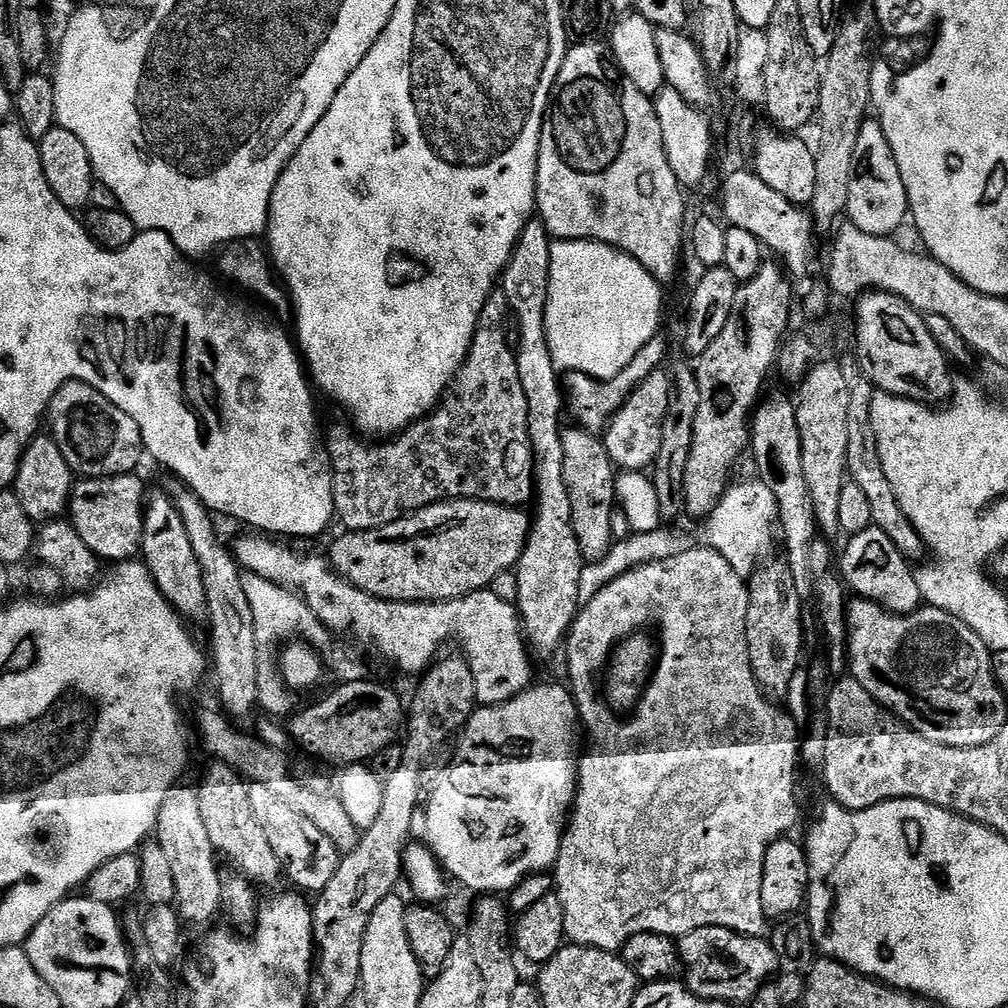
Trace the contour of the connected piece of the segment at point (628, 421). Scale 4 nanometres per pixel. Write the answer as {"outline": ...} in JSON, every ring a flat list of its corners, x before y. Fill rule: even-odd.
{"outline":[[657,372,646,378,640,387,624,401,611,417,604,434,603,444,588,430,563,431,561,436,567,489,570,490,572,529,578,538,580,555,585,561,595,562,608,553,614,543,612,536,612,508,617,503,614,487,614,471,608,457,622,470,648,470,653,467,659,454,666,415,661,411,663,403,663,373],[612,504,612,508,611,508]]}

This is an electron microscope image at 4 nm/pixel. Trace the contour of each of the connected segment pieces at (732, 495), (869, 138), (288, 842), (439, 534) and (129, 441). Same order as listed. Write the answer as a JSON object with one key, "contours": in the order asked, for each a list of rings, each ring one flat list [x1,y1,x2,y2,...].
{"contours":[[[763,482,755,483,756,484,733,483,728,491,725,492,724,497,717,502,713,512,703,521,703,543,707,545,707,547,713,548,722,558,726,558,728,565,731,566,735,572,741,574,751,574,755,572,761,561,765,559,764,551,772,544,772,524,774,528,774,521,778,516,774,494,770,494,770,490]],[[875,118,865,119,860,126,856,142,856,151,864,155,864,176,854,174,848,187,847,219,862,234,891,237,909,219,906,190,900,184,896,174,896,162,892,151,880,129,880,121]],[[253,783,249,789,252,809,256,812,262,829,269,834,271,855,277,861,280,859,288,862,286,870,299,891,318,894,334,878,334,862,339,861,342,853,312,820,297,813,287,801,281,802,279,796,272,791,275,789,271,785]],[[444,500,441,504,432,504,428,508,420,508,416,512,411,513,409,515,404,516,401,520,395,520,394,522,390,522,386,526,382,526,381,528,375,528,374,530,370,530,369,532,348,532,347,534,340,534,344,536,340,536,336,541,332,544,332,558,330,557,330,564,333,569,341,577,346,578,347,582,352,585,358,592,365,592,369,597,375,598,377,600,401,600,402,603,418,603,420,601,445,601,445,600,454,600,458,599,460,596,467,595,468,592,478,591,480,589,487,589,489,585,491,585,495,580,497,580,502,573,507,572,509,570,515,569,516,563,520,561,520,555,524,553,524,543,528,540,528,530,530,527,530,516,529,513,524,512,516,512,520,510,513,510,508,506,501,506,498,504,487,504,486,502,482,502,481,500]],[[72,380,62,385,52,396,52,403,48,405,47,413,53,414,51,443,60,451,62,458,68,463,73,473,80,478,107,478,123,476,131,473,136,464,136,448,138,452,138,433,136,424,122,410,118,410,105,396,100,395,89,384,81,384]]]}

